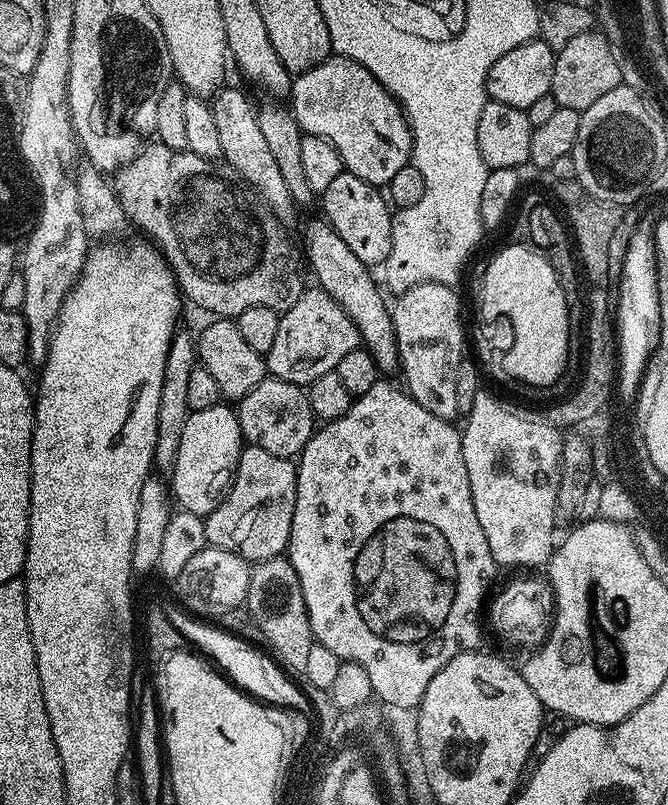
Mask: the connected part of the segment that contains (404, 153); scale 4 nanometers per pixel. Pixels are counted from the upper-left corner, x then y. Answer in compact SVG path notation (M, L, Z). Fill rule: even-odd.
M335 54L322 61L318 66L314 66L310 70L299 73L292 81L292 90L290 93L290 111L292 116L298 122L301 133L317 136L318 138L326 138L326 142L330 142L338 150L338 154L342 158L345 169L353 172L358 178L362 178L367 184L375 184L377 186L387 185L390 178L394 178L394 174L398 174L398 170L402 170L402 166L410 163L412 158L412 132L408 128L408 119L404 117L404 110L400 107L399 100L395 100L383 86L378 82L378 78L374 78L374 74L370 74L370 70L366 70L362 66L358 66L358 62L348 60L344 56Z

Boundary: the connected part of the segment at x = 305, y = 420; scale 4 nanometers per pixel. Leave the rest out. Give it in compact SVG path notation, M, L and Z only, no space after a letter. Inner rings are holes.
M266 378L238 401L236 417L248 444L278 454L278 458L292 460L310 442L314 431L314 417L310 410L307 391L299 384Z

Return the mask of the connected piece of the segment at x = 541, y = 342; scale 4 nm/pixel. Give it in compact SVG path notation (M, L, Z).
M515 242L509 244L509 248L502 249L501 252L489 262L488 269L484 272L484 285L482 285L482 291L488 296L488 308L493 308L493 310L498 310L499 312L508 312L508 316L512 316L512 321L516 324L516 348L512 348L512 356L508 356L508 368L512 368L512 372L516 372L516 379L520 379L522 382L528 383L532 387L548 387L552 383L558 382L567 366L568 308L566 298L563 296L562 288L556 277L556 272L550 266L547 255L535 252L532 248L526 248L522 244L517 244Z

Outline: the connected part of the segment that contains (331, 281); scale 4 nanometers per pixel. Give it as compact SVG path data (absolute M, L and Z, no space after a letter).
M323 218L305 222L302 256L306 264L306 259L308 259L308 264L312 267L313 274L316 275L315 283L319 288L326 294L330 294L330 298L334 298L334 302L338 302L342 310L346 310L346 314L358 330L361 345L367 348L369 354L374 358L376 367L384 374L392 371L395 373L399 369L400 359L396 349L390 304L389 301L384 301L385 293L377 277L375 280L368 273L371 272L369 265L358 262L358 257L350 251L350 246L346 246L346 242L338 238L338 234Z

